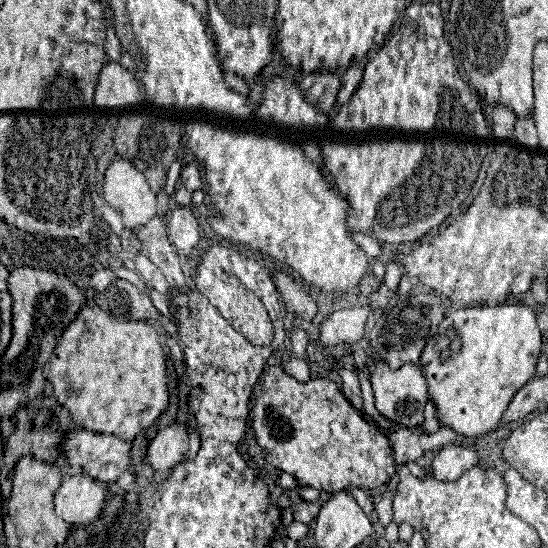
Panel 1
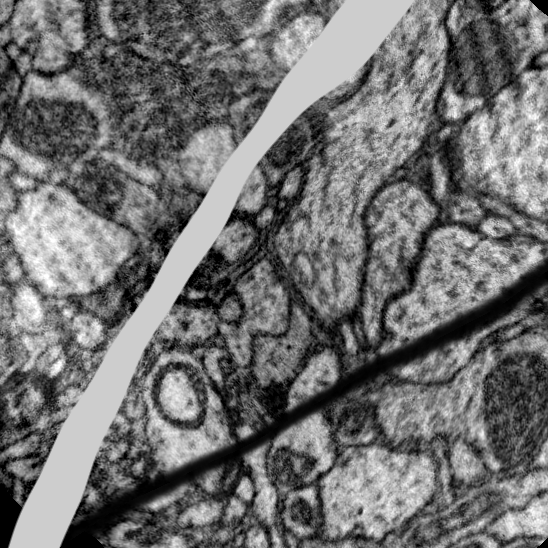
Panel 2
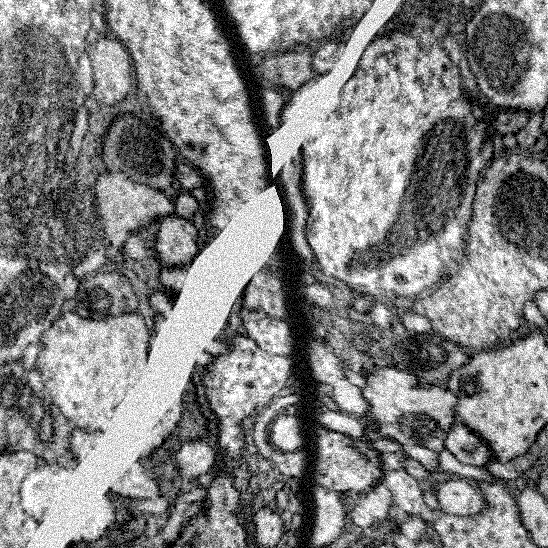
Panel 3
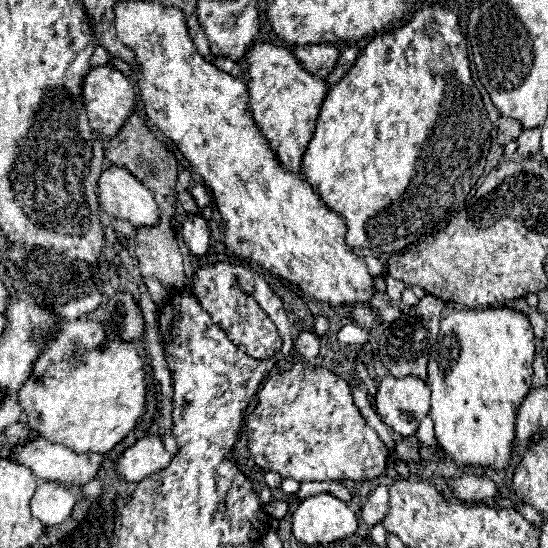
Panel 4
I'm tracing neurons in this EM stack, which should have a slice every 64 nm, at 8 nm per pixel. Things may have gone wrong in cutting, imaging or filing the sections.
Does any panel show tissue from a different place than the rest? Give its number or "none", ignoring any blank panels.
none

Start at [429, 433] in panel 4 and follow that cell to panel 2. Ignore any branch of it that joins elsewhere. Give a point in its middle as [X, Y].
[301, 514]

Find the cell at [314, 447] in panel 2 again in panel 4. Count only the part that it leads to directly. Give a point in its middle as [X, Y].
[403, 403]

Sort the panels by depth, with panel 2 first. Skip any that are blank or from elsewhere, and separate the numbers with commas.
2, 3, 1, 4

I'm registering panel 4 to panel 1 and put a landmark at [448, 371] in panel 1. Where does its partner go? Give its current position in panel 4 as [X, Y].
[450, 375]

